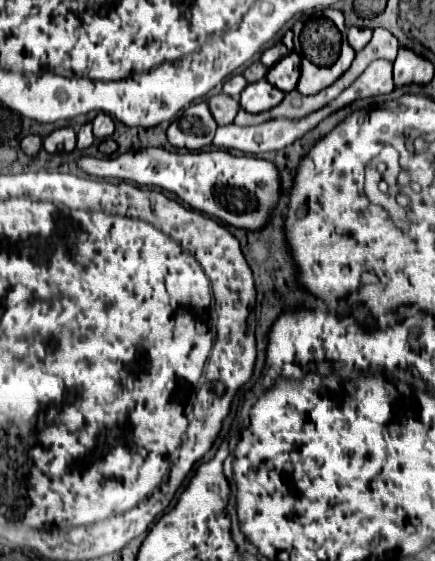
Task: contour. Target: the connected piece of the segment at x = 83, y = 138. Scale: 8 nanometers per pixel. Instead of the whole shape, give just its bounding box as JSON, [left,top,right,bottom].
[78,124,94,150]

